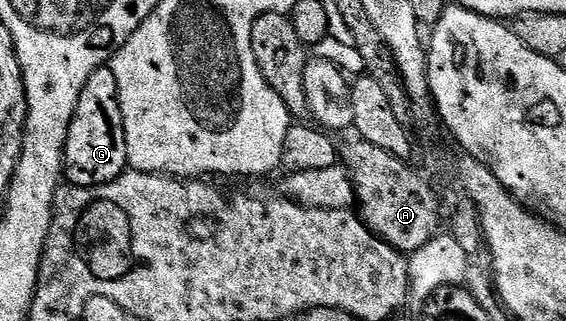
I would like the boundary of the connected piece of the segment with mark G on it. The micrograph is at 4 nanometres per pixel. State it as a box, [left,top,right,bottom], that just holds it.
[65,66,128,187]

